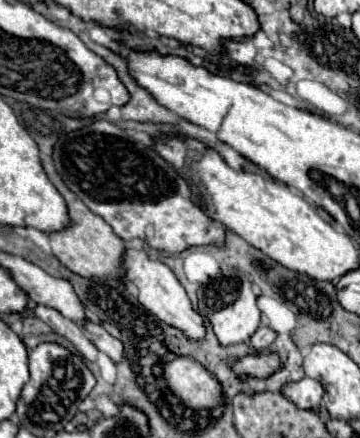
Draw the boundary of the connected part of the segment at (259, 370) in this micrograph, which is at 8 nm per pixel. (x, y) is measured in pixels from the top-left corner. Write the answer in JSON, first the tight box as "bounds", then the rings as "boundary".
{"bounds":[235,353,281,377],"boundary":[[[267,353],[267,355],[247,355],[245,359],[241,359],[239,363],[235,363],[235,371],[241,375],[253,375],[253,377],[267,377],[273,371],[277,371],[281,367],[279,357],[275,353]]]}

